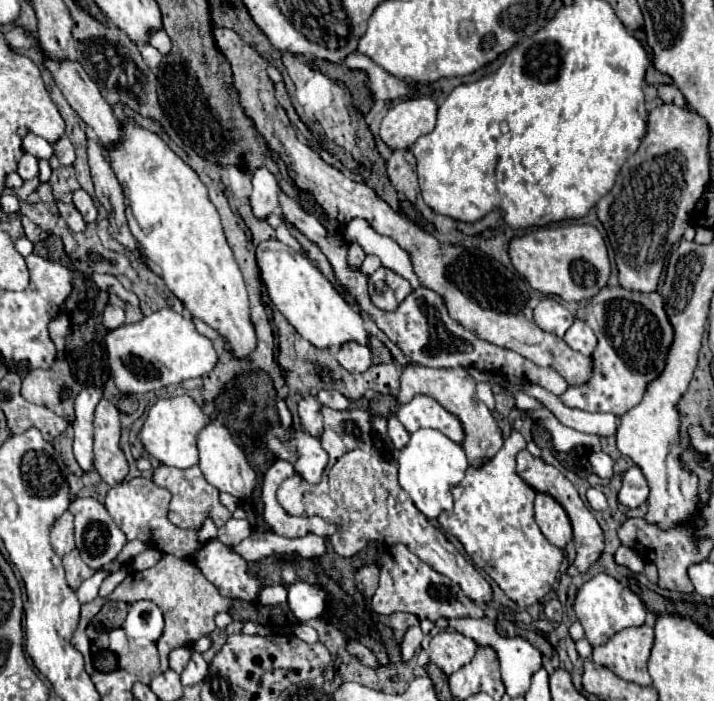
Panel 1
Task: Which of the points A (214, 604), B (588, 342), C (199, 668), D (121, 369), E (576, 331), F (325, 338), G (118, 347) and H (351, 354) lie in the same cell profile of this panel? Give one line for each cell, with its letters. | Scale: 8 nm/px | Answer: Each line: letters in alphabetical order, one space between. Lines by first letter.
A
B E
C
D G
F
H

